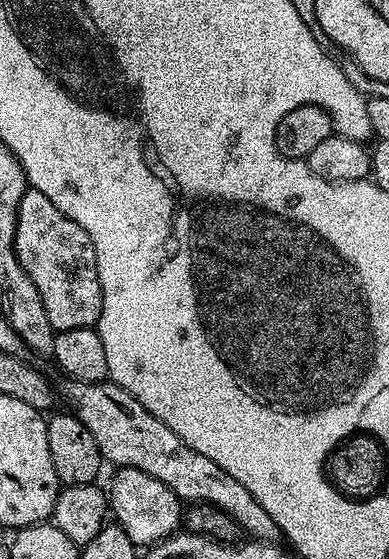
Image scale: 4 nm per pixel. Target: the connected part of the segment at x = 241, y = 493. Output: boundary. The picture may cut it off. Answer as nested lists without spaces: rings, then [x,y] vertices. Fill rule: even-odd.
[[[65,380],[62,397],[69,401],[71,412],[84,424],[86,431],[94,435],[94,443],[98,443],[101,458],[105,462],[113,461],[113,466],[122,469],[146,471],[154,479],[166,483],[170,491],[174,491],[181,502],[203,503],[213,505],[231,517],[249,538],[258,541],[275,542],[281,536],[280,528],[266,515],[262,503],[234,479],[234,475],[226,475],[214,459],[206,459],[206,455],[198,455],[194,447],[182,443],[166,423],[162,423],[134,395],[130,395],[122,387],[113,385],[111,380],[75,381]]]

